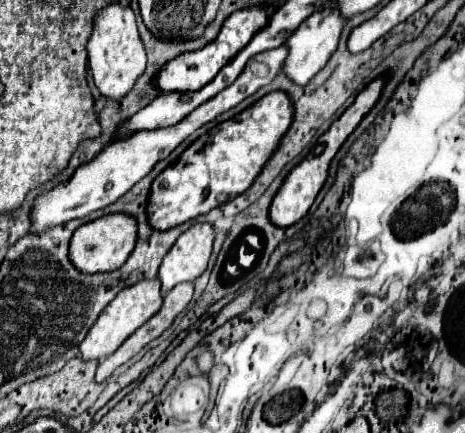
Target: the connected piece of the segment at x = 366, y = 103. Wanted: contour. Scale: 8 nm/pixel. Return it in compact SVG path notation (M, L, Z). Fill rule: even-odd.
M387 74L375 78L371 84L367 84L367 86L357 94L355 102L331 124L331 128L321 136L321 140L317 140L317 144L313 146L313 150L289 172L289 176L285 178L283 186L281 186L279 192L275 194L275 200L271 202L271 208L269 208L269 216L271 216L271 222L273 222L273 224L285 228L285 226L295 224L297 220L301 220L301 218L309 212L311 204L315 202L319 190L323 188L323 184L325 184L325 180L327 180L331 160L335 158L335 154L339 152L339 148L345 144L345 140L349 138L349 134L359 126L359 122L361 122L361 120L369 114L369 110L375 106L375 102L379 100L379 96L381 96L385 84L387 84Z

